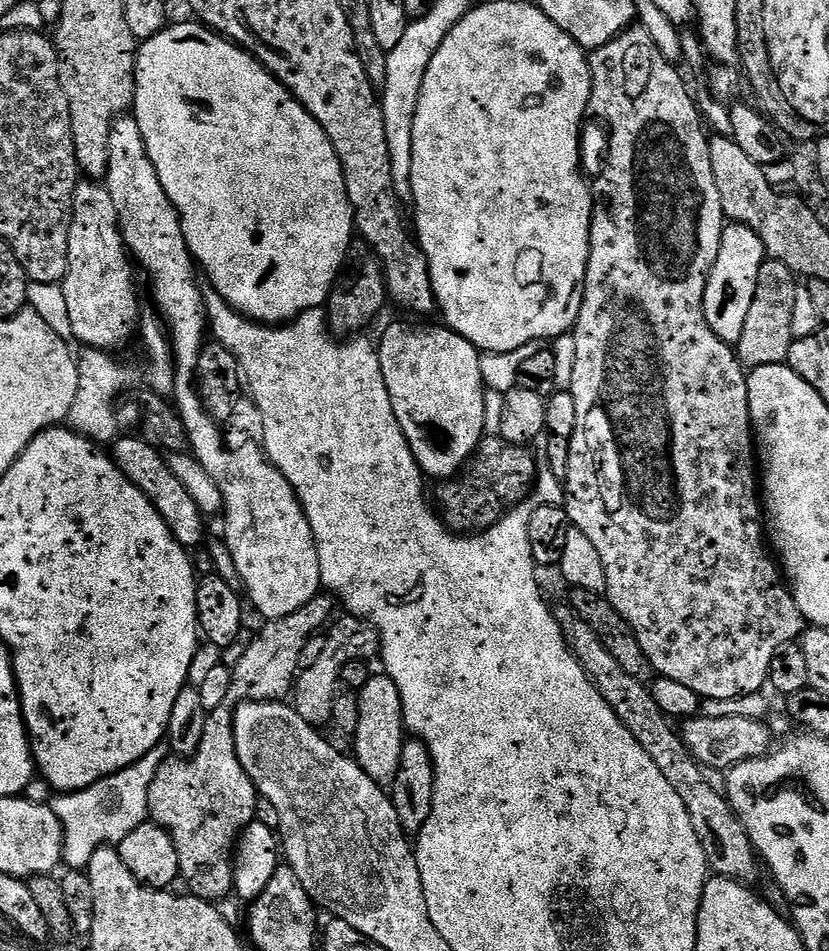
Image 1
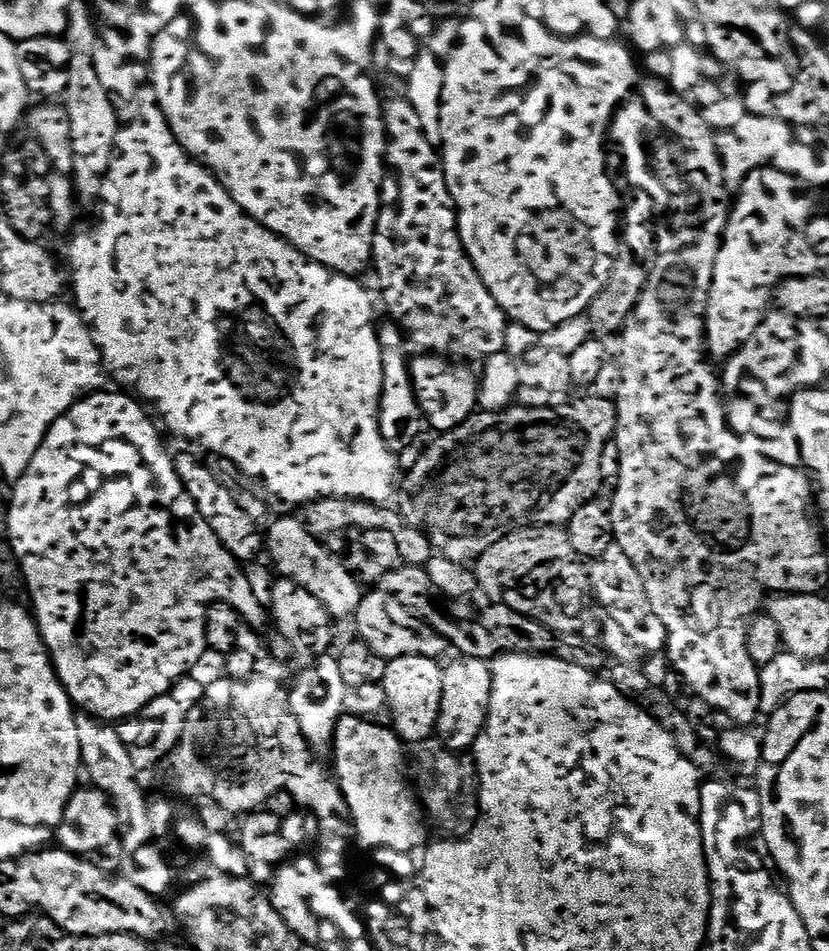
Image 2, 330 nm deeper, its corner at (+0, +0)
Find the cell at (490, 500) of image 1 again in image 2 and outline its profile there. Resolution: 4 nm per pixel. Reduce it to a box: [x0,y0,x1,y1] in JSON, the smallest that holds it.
[398,394,616,562]

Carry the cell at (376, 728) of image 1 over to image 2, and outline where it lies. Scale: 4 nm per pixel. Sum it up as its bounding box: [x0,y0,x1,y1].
[383,656,444,745]

